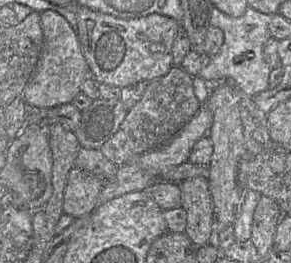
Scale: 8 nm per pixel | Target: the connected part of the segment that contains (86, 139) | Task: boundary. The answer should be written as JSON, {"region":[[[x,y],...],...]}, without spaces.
{"region":[[[96,99],[92,104],[81,112],[81,123],[75,131],[81,148],[100,149],[119,129],[125,119],[128,109],[120,99]]]}

